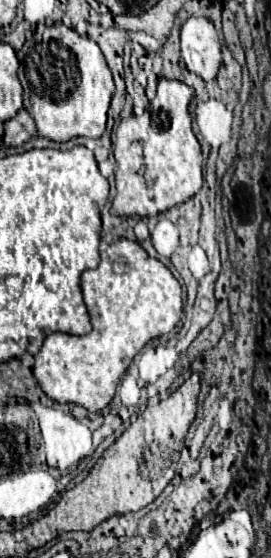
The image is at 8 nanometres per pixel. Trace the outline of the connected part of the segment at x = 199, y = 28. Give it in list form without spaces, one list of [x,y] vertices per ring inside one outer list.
[[[188,18],[180,30],[180,48],[186,68],[202,80],[214,80],[222,64],[220,42],[208,18]]]

